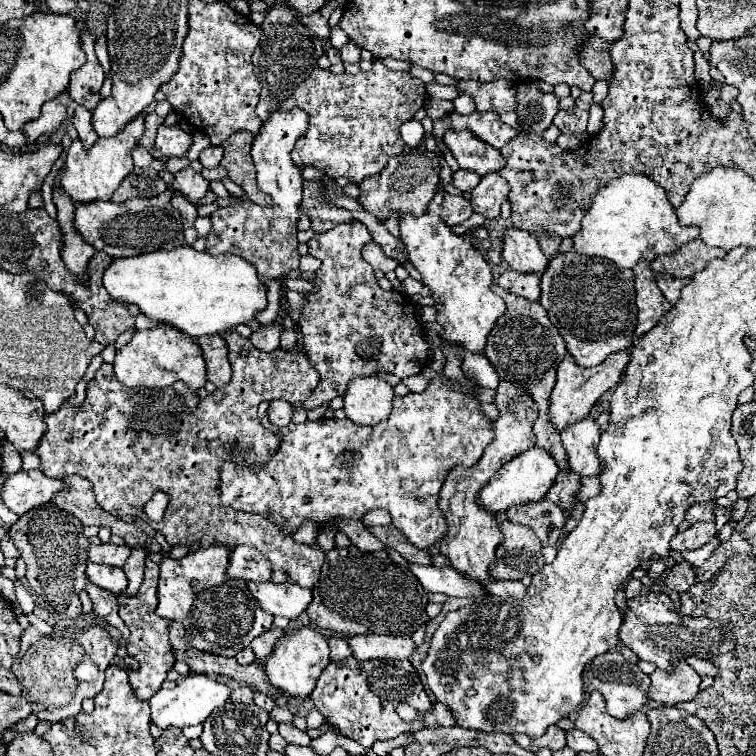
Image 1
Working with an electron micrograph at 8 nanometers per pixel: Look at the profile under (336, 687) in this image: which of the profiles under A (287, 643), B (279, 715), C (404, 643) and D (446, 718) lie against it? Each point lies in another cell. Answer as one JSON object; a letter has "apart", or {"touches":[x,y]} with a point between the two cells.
{"A":{"touches":[317,679]},"B":"apart","C":{"touches":[377,658]},"D":{"touches":[425,715]}}

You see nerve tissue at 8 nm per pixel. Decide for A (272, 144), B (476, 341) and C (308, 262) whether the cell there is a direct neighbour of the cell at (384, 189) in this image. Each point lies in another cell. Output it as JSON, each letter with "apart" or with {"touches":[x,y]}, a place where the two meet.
{"A":"apart","B":{"touches":[413,214]},"C":"apart"}

